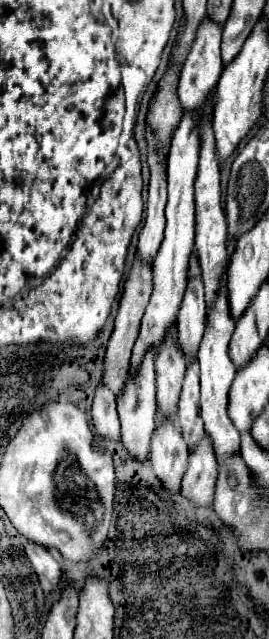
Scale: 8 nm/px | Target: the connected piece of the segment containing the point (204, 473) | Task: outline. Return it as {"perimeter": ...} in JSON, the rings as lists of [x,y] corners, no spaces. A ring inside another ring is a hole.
{"perimeter":[[[204,433],[202,441],[196,445],[196,449],[190,449],[188,455],[188,467],[182,477],[184,495],[192,499],[196,505],[212,505],[216,477],[218,477],[216,455],[212,449],[212,441]]]}

